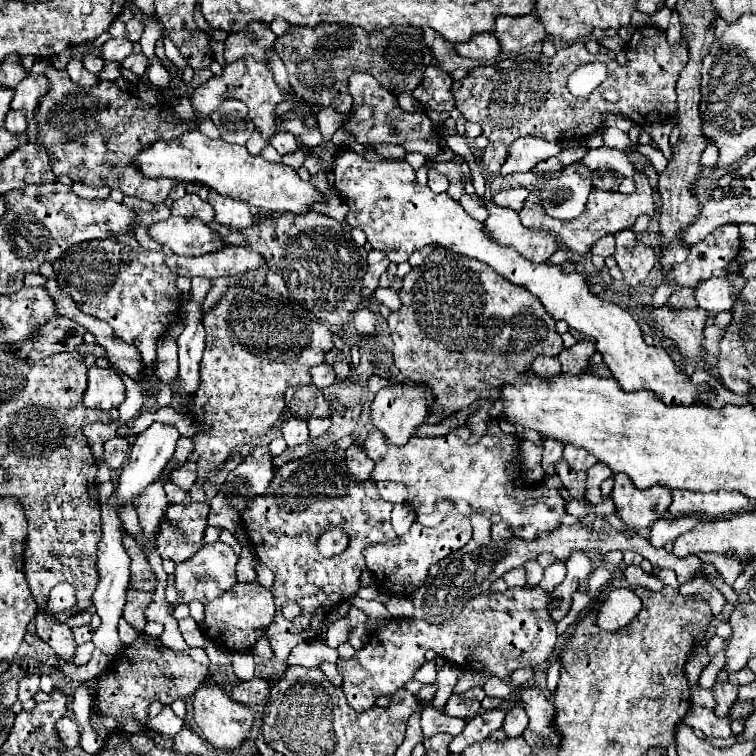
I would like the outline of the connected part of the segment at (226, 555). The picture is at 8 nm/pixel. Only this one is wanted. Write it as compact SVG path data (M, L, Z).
M216 541L212 545L204 545L192 559L188 559L186 563L178 563L176 565L176 589L178 593L182 593L180 603L190 605L192 601L200 601L210 603L212 599L216 599L218 595L222 595L224 591L228 591L230 587L234 587L236 583L236 555L230 549L230 545Z

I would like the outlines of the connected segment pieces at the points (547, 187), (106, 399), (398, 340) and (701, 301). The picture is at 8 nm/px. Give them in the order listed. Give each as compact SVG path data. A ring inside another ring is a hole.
M568 165L560 171L560 177L544 177L544 173L518 173L518 175L508 175L508 177L496 177L490 183L492 193L498 193L502 189L510 189L510 187L526 187L530 193L540 191L540 205L542 209L556 219L576 219L588 199L588 193L592 189L592 171L586 165Z
M90 367L88 389L84 393L86 407L110 411L124 401L124 383L114 367Z
M434 249L420 267L414 267L398 291L402 307L388 315L390 335L394 339L394 363L400 373L416 383L428 383L436 393L436 405L428 417L430 425L444 421L462 407L478 399L498 399L498 387L512 383L516 375L528 371L538 355L558 355L562 351L562 337L556 333L554 319L544 311L538 297L524 287L500 277L482 261Z
M742 275L712 277L696 287L696 301L708 313L722 313L734 307L736 295L742 291L746 279Z

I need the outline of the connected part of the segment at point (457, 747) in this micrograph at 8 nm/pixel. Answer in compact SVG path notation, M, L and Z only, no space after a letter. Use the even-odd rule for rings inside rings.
M494 709L494 711L482 711L476 717L472 717L466 723L464 731L452 739L452 743L448 747L448 753L462 753L468 745L488 739L492 731L496 731L496 729L502 727L504 715L506 715L504 711Z

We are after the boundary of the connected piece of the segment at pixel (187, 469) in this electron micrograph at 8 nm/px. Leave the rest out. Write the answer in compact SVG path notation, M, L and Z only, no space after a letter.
M186 461L182 467L178 467L174 473L172 473L172 483L176 483L178 487L182 487L184 491L188 491L194 481L198 479L198 473L196 473L196 463L192 461Z

